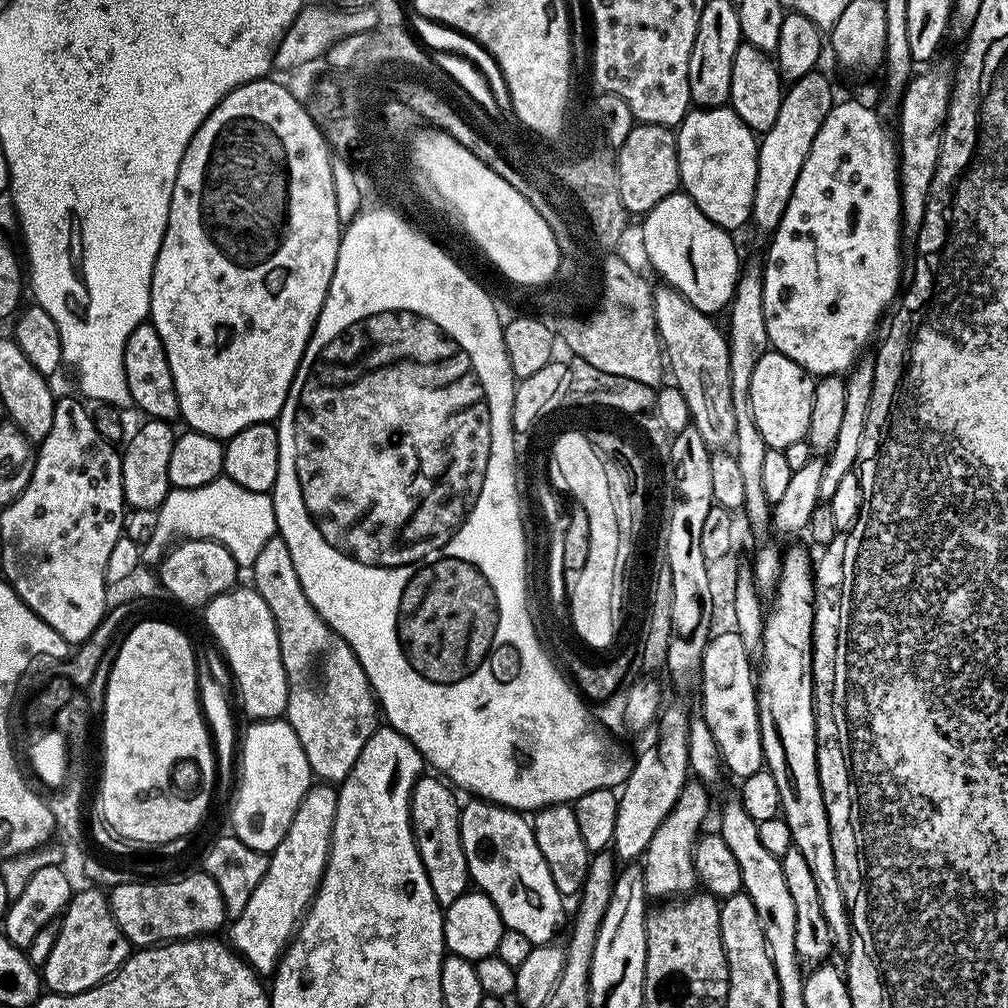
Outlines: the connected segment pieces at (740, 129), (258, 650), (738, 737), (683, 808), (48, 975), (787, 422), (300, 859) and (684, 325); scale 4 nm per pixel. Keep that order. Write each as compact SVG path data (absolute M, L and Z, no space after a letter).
M696 108L689 111L676 132L676 149L678 150L678 166L680 167L680 182L683 191L696 203L698 210L710 218L720 228L733 230L746 225L752 219L752 203L754 202L754 186L758 170L758 136L751 128L738 118L731 108Z
M237 586L218 594L209 604L203 605L204 624L218 647L224 651L236 688L240 691L240 704L249 721L278 720L288 711L288 679L282 666L278 630L270 614L270 606L262 602L256 589Z
M732 631L712 636L704 651L702 681L704 680L704 712L702 719L710 726L720 747L721 761L729 773L743 778L765 767L760 711L756 705L757 677L752 676L754 661L746 654L742 638Z
M695 778L689 779L678 794L678 802L674 802L670 814L666 814L662 826L654 830L654 838L650 838L650 846L646 846L642 857L646 890L653 901L683 898L697 891L696 841L702 835L700 827L708 816L708 792L709 785L701 784Z
M84 887L73 895L59 917L60 929L56 932L56 941L42 965L43 987L48 992L57 992L63 996L98 986L115 974L130 955L128 939L114 918L107 895L99 887Z
M775 350L764 353L762 358L758 358L758 366L754 366L754 374L750 378L750 402L754 422L762 434L765 444L769 448L789 448L794 442L805 439L810 426L810 406L814 402L814 390L816 380L811 372L808 372L798 362L786 358L786 354Z
M328 782L313 783L302 802L298 802L290 830L286 830L282 842L278 842L269 855L266 874L262 874L262 882L258 882L254 894L250 894L246 910L235 916L231 921L232 929L231 924L227 929L226 940L232 951L239 954L261 978L275 973L280 957L312 906L312 899L316 897L328 865L337 810L337 789Z
M660 286L652 293L654 298L654 320L660 335L663 355L666 357L666 368L673 376L674 386L682 390L682 398L686 398L686 406L690 406L692 415L691 427L702 434L706 446L710 450L724 450L736 439L736 419L732 405L730 390L730 354L728 353L728 337L725 329L715 324L713 317L707 312L698 310L678 290Z

